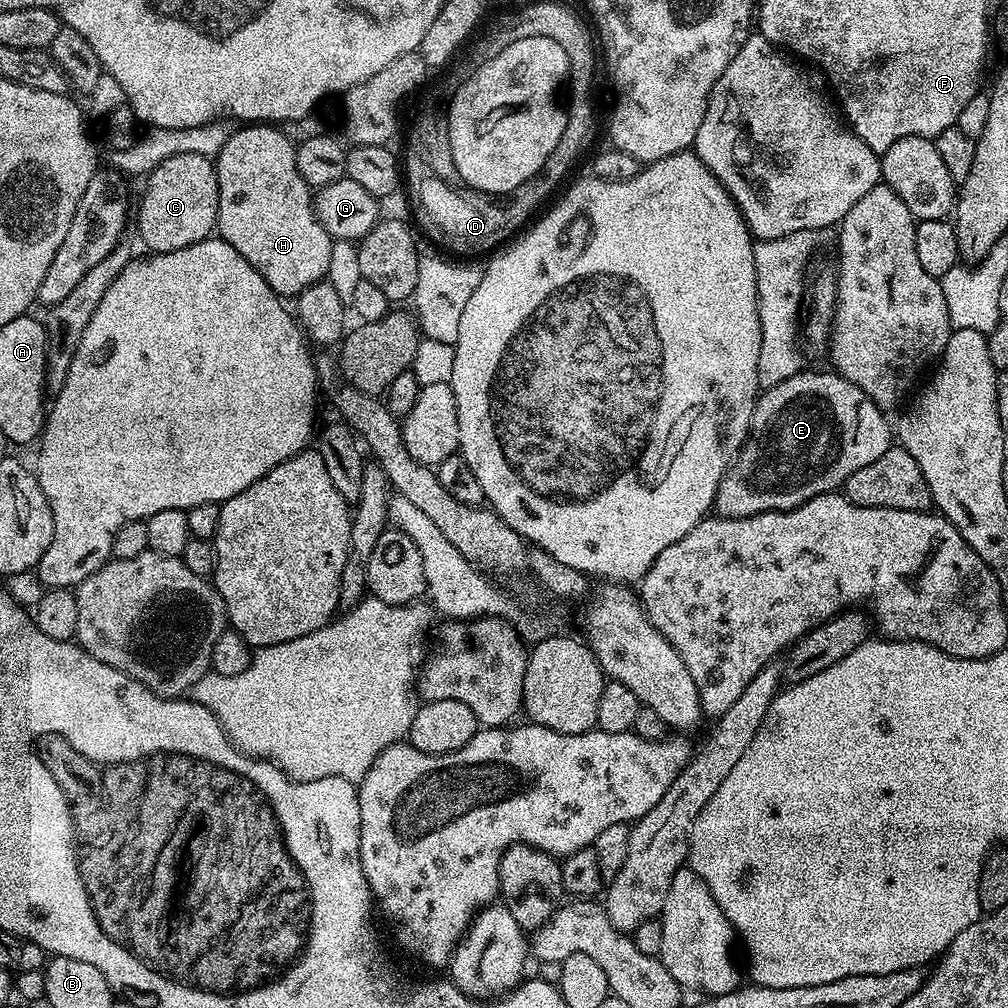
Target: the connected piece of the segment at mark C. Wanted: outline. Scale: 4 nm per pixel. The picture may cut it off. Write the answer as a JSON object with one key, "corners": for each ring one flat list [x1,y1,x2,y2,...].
{"corners":[[174,154,174,158,166,158,143,181,144,193,140,196,140,209,134,212,134,228,140,231,140,240,149,253,182,250,186,246,194,246,194,242,202,242,213,235,218,218,218,174,215,163,202,154]]}

